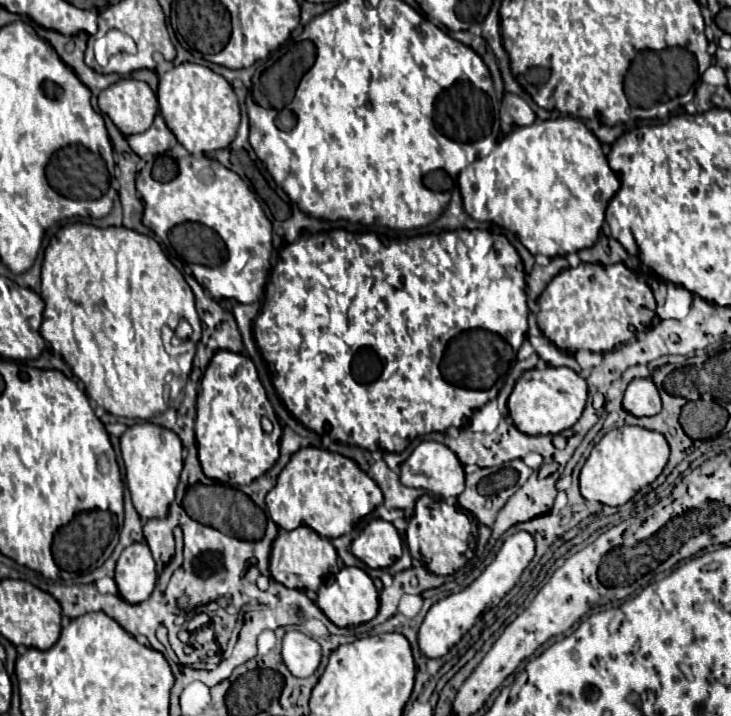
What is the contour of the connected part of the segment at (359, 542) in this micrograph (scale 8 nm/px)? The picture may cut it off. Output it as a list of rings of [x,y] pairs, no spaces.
[[[374,519],[366,525],[360,537],[352,541],[350,551],[370,569],[384,569],[400,559],[403,543],[392,523],[384,519]]]

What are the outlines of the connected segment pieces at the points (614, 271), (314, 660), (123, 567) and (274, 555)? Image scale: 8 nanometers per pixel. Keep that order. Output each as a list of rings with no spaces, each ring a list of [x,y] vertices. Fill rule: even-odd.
[[[580,263],[574,269],[564,269],[548,283],[548,287],[544,289],[544,301],[540,295],[538,305],[540,331],[556,347],[562,347],[562,351],[570,353],[576,353],[580,349],[596,353],[612,351],[614,347],[628,343],[638,333],[646,331],[656,315],[656,301],[651,288],[623,263],[608,266]]]
[[[288,631],[282,639],[282,659],[294,677],[310,677],[320,665],[320,645],[302,631]]]
[[[132,543],[126,547],[116,563],[116,585],[126,603],[146,601],[156,587],[156,565],[146,543]]]
[[[298,527],[298,529],[279,529],[280,532],[275,539],[271,555],[269,571],[271,577],[290,589],[305,589],[318,591],[318,587],[324,583],[324,577],[330,573],[338,573],[338,555],[332,543],[324,537],[320,537],[314,529],[310,527]]]

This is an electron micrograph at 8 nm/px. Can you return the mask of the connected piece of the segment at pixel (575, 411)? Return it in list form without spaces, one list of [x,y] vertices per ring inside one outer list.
[[[547,366],[546,369],[530,369],[530,371],[522,373],[522,377],[516,381],[514,391],[508,399],[508,409],[510,409],[510,417],[512,417],[514,425],[522,433],[526,433],[526,435],[556,435],[556,433],[570,429],[580,419],[586,399],[588,399],[586,381],[576,371],[572,371],[568,367]]]

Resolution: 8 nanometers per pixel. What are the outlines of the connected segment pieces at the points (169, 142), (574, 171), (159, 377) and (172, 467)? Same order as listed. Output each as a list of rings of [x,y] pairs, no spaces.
[[[156,115],[154,123],[152,123],[152,127],[150,127],[148,131],[128,137],[128,145],[132,147],[132,151],[134,151],[138,157],[164,153],[164,151],[172,149],[174,143],[178,143],[178,141],[176,141],[174,133],[168,129],[168,125],[164,123],[162,115]]]
[[[558,117],[532,123],[530,127],[516,127],[496,145],[494,153],[485,154],[484,150],[477,150],[476,143],[468,155],[468,165],[464,157],[464,169],[458,173],[456,181],[466,213],[476,221],[494,223],[512,231],[532,255],[540,253],[546,257],[564,257],[592,247],[604,223],[606,205],[620,189],[618,177],[608,167],[606,155],[602,153],[601,142],[580,119],[572,117]]]
[[[74,223],[62,227],[50,239],[44,253],[40,297],[46,305],[40,335],[64,357],[72,373],[86,385],[88,397],[108,413],[148,421],[152,415],[166,411],[170,401],[184,389],[194,353],[170,357],[164,351],[160,329],[164,325],[174,329],[180,319],[186,319],[192,325],[192,339],[197,343],[202,335],[201,321],[188,283],[154,238],[124,226],[103,229]]]
[[[138,423],[128,427],[120,437],[120,449],[134,509],[142,519],[164,519],[174,501],[174,489],[182,471],[182,441],[170,429],[154,423]]]

